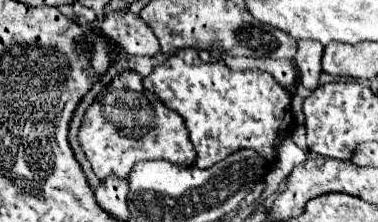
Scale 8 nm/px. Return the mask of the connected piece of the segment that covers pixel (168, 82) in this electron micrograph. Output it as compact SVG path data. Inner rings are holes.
M187 49L177 51L157 65L155 71L143 79L143 85L185 119L189 139L197 151L195 167L199 169L209 169L243 147L257 149L267 161L273 161L279 141L291 131L291 95L281 89L269 73L237 73L223 63L203 63L195 51Z

